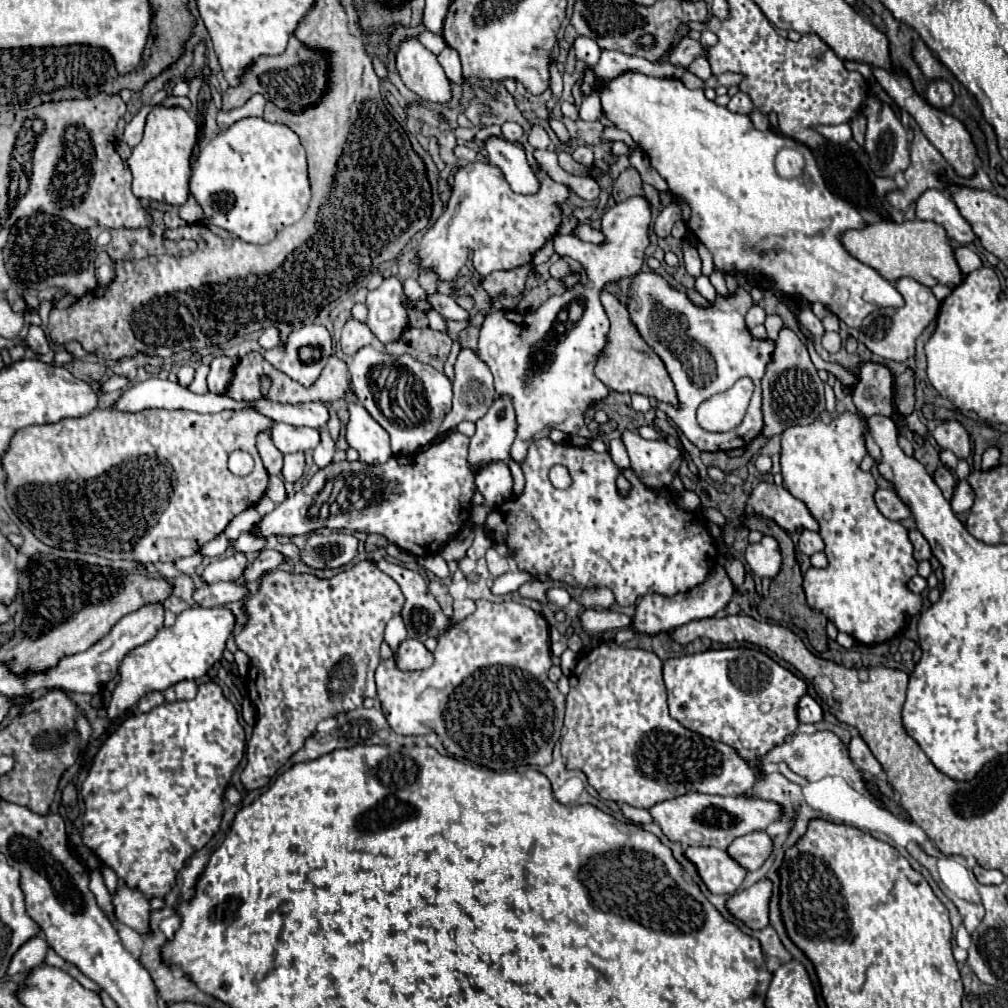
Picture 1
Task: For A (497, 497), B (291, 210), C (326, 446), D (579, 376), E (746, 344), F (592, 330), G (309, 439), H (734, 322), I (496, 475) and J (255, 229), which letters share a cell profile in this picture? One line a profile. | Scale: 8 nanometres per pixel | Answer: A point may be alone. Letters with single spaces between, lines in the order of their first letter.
A I
B J
C
D F
E H
G

